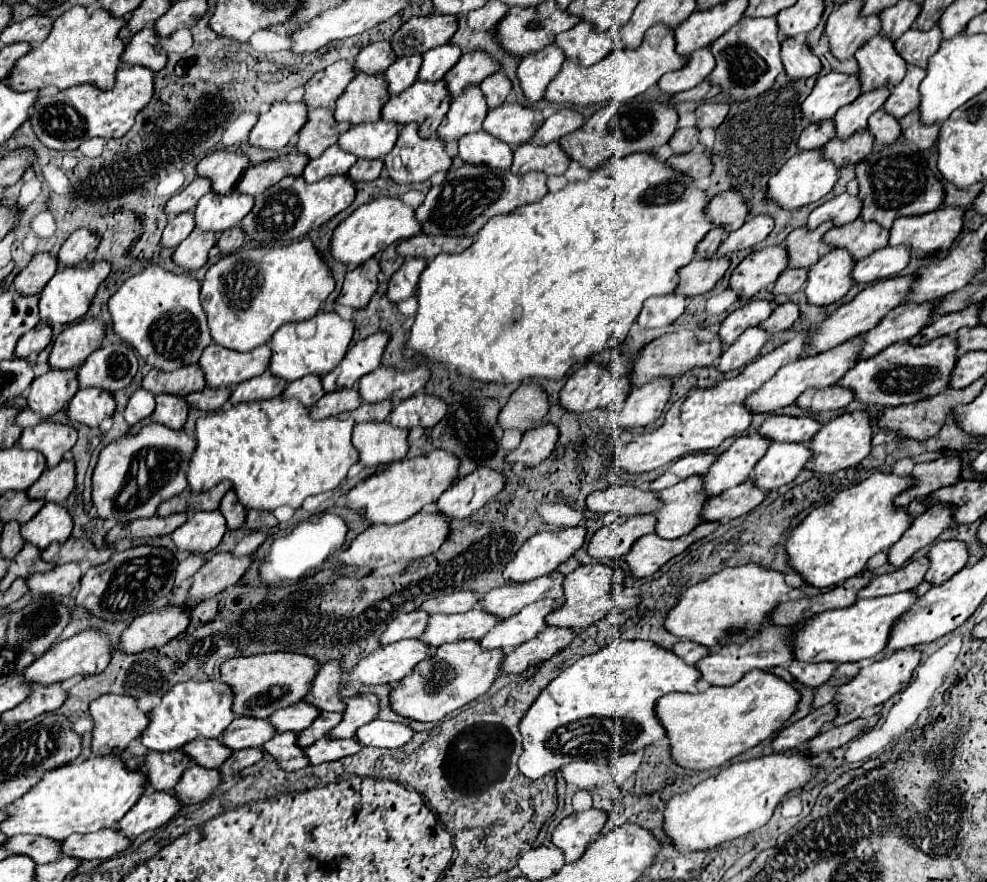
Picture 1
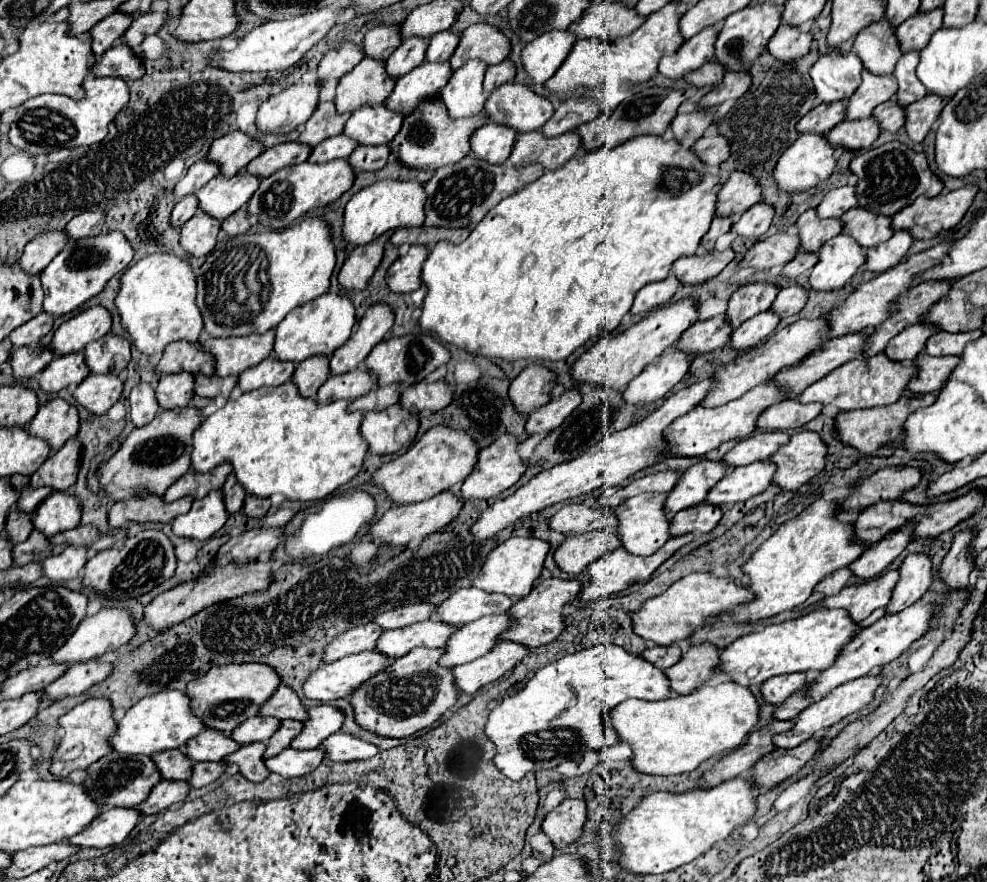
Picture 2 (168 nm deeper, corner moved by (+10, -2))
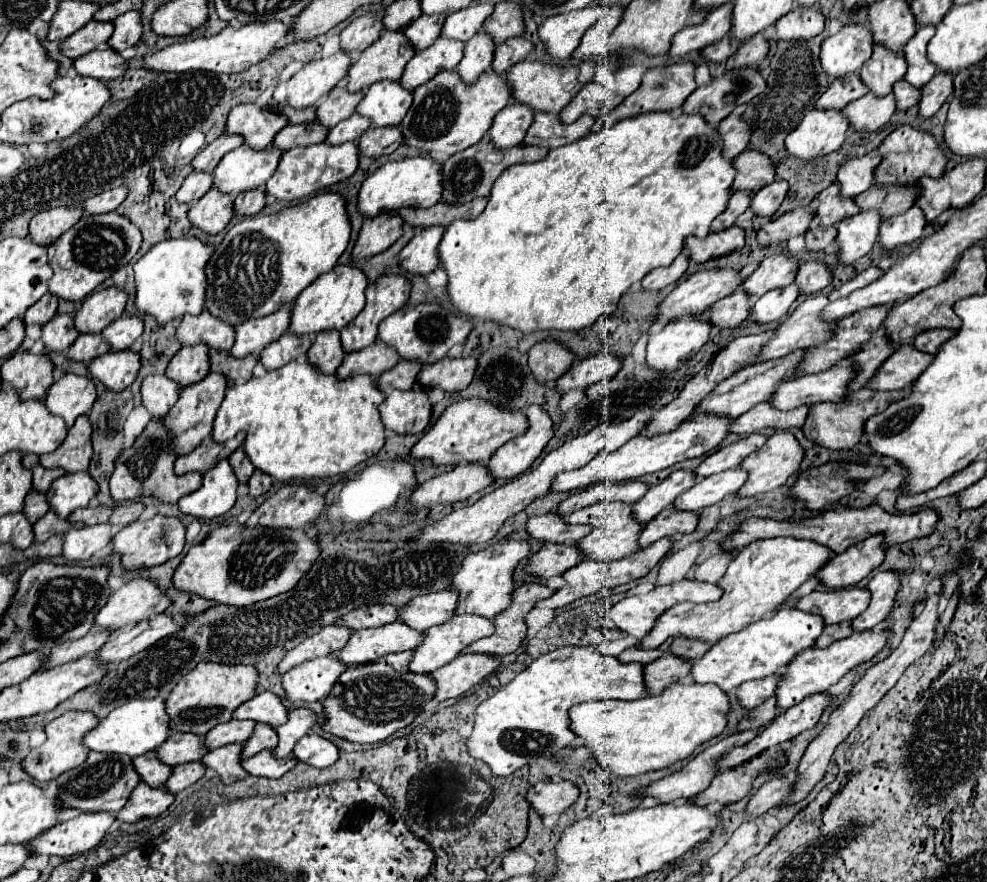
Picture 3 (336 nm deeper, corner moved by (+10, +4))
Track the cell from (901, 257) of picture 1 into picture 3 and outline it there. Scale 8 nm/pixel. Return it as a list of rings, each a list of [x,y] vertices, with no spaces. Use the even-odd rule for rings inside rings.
[[[914,205],[906,213],[884,219],[880,225],[878,241],[882,249],[896,249],[900,245],[908,245],[922,237],[922,231],[926,227],[926,219],[920,213],[920,209]]]

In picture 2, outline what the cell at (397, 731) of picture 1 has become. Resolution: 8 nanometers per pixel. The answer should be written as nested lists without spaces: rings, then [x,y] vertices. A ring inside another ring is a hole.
[[[334,733],[330,735],[328,739],[324,739],[324,743],[320,745],[326,753],[326,757],[330,761],[336,761],[336,763],[348,763],[348,761],[358,761],[358,759],[368,759],[372,755],[378,753],[378,747],[366,743],[366,741],[360,741],[352,735],[346,735],[346,733]]]

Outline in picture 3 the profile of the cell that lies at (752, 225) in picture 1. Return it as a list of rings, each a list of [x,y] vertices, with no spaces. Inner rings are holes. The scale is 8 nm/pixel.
[[[776,179],[772,185],[760,189],[758,193],[752,195],[750,209],[754,211],[756,217],[772,217],[778,211],[786,191],[788,191],[788,183],[782,179]]]

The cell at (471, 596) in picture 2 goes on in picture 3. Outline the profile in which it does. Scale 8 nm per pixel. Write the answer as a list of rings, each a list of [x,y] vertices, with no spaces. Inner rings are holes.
[[[454,589],[420,595],[400,609],[400,621],[418,631],[428,631],[430,627],[452,619],[456,615],[456,603],[458,591]]]

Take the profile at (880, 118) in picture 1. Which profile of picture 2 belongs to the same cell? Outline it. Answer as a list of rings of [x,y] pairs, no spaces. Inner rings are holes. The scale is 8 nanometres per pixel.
[[[890,99],[874,109],[874,117],[880,123],[880,129],[896,133],[904,125],[904,107],[896,105],[896,99]]]

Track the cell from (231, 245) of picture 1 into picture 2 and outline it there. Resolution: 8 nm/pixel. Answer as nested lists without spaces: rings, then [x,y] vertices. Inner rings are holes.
[[[242,207],[240,211],[236,211],[234,215],[230,215],[228,219],[222,221],[222,229],[226,231],[228,237],[236,237],[240,233],[246,233],[250,229],[250,219],[248,219],[248,211],[246,207]]]

